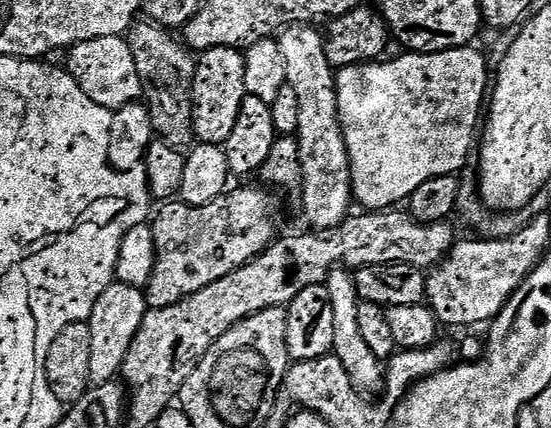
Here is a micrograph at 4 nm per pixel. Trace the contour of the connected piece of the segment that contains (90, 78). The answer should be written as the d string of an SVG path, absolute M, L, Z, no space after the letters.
M125 36L79 41L70 46L65 57L65 68L70 78L77 83L80 91L84 91L84 95L88 95L88 99L92 99L92 103L100 103L100 107L113 111L135 104L136 99L142 97L142 84L134 76L134 53Z

